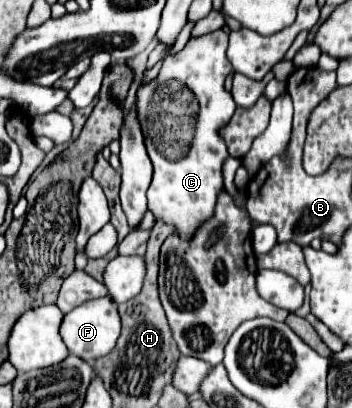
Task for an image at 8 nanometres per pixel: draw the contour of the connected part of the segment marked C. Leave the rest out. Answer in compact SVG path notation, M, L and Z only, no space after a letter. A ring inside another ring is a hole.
M223 30L209 32L197 38L191 38L185 48L177 54L169 54L163 60L163 66L155 80L141 84L137 88L137 116L141 122L141 130L145 136L147 154L153 162L153 182L147 190L149 212L155 220L173 226L175 234L181 240L191 240L201 224L205 224L215 214L215 204L219 194L225 190L223 186L223 164L229 158L227 144L221 136L221 128L225 128L235 112L233 96L225 90L225 78L233 70L227 58L229 36Z

